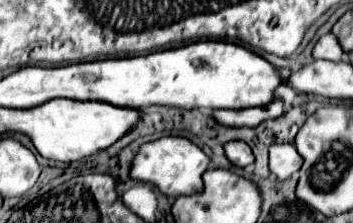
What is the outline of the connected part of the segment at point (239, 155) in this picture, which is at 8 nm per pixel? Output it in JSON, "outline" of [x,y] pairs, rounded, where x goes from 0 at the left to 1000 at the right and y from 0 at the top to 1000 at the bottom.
{"outline":[[[649,632],[637,650],[637,695],[666,749],[700,749],[722,722],[722,695],[717,695],[711,659],[688,632]]]}

